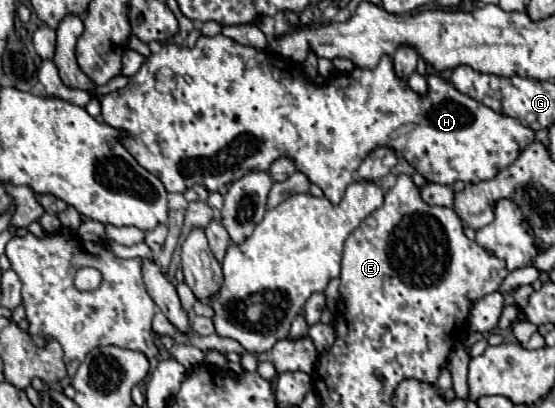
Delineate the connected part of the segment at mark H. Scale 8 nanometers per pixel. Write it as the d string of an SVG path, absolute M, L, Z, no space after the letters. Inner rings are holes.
M222 34L212 38L200 36L194 48L164 44L122 90L102 96L102 116L108 126L124 128L132 134L124 146L140 166L162 180L168 192L184 192L192 184L202 184L208 192L226 194L228 186L240 174L256 168L266 172L276 158L290 156L298 170L304 172L312 184L320 186L332 204L342 200L346 186L356 178L354 174L360 162L376 146L386 144L394 148L396 154L404 156L428 182L452 186L458 180L476 184L494 178L534 140L534 132L528 130L528 126L460 94L438 76L428 76L428 94L422 98L410 90L404 80L396 78L392 56L382 56L374 70L354 68L322 88L314 86L308 76L298 70L302 70L298 64L280 60L264 50L242 46ZM164 66L176 76L176 88L168 94L154 88L156 72Z

